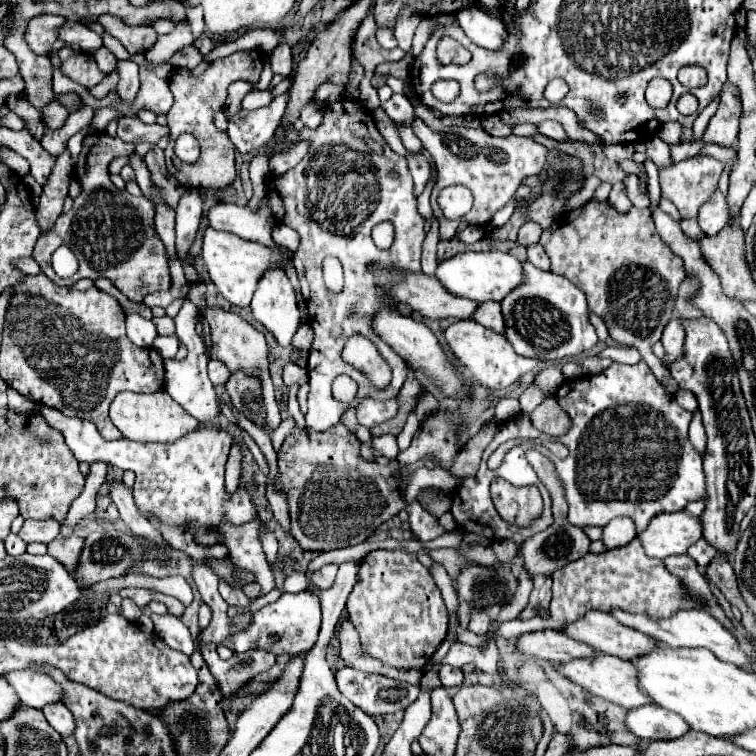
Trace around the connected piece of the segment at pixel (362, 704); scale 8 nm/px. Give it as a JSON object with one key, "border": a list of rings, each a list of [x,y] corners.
{"border":[[[342,668],[336,672],[336,684],[338,690],[352,702],[356,704],[364,714],[368,716],[384,716],[384,714],[396,714],[400,710],[406,710],[416,698],[420,688],[394,680],[394,678],[386,678],[382,674],[366,674],[362,670],[354,670],[354,668]]]}

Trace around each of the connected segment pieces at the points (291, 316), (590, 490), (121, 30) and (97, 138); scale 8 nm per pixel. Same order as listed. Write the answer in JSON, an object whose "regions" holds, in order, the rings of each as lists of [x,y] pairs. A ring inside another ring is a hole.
{"regions":[[[[282,268],[264,272],[250,308],[254,318],[274,334],[280,346],[290,344],[300,326],[300,312],[296,308],[294,288]]],[[[640,360],[638,364],[612,364],[610,368],[606,368],[604,372],[600,374],[594,374],[594,376],[582,376],[582,378],[574,378],[574,380],[566,380],[560,390],[558,390],[560,396],[558,402],[560,406],[572,416],[572,428],[566,436],[558,438],[562,444],[566,444],[570,448],[570,460],[574,460],[574,464],[566,466],[566,472],[564,474],[558,474],[558,478],[562,480],[562,486],[564,486],[564,494],[566,494],[566,502],[568,502],[568,522],[570,524],[576,524],[580,528],[586,528],[586,526],[606,526],[612,518],[616,516],[632,516],[636,526],[638,526],[638,532],[642,532],[648,524],[648,520],[660,512],[678,512],[682,510],[688,502],[692,500],[698,500],[698,498],[706,498],[706,488],[704,488],[704,472],[702,472],[702,458],[700,454],[692,448],[692,444],[688,442],[688,424],[692,420],[692,412],[680,408],[674,400],[674,396],[670,396],[662,384],[654,378],[652,370],[648,368],[648,364],[644,364],[644,360]]],[[[112,14],[100,16],[98,22],[106,28],[108,34],[116,36],[130,54],[136,54],[136,52],[142,52],[142,50],[150,50],[154,46],[156,38],[158,38],[154,28],[130,26],[124,20],[118,20],[118,16],[112,16]]],[[[92,132],[84,138],[82,142],[82,152],[80,152],[80,158],[78,158],[78,164],[74,168],[74,174],[82,186],[82,194],[74,200],[74,206],[68,214],[62,214],[54,228],[46,234],[46,236],[40,236],[38,242],[36,242],[36,248],[34,248],[34,254],[32,258],[40,264],[42,272],[56,284],[60,286],[72,286],[76,284],[80,278],[108,278],[122,294],[126,294],[130,300],[136,300],[136,302],[142,302],[144,296],[148,292],[158,292],[158,290],[168,290],[170,286],[170,270],[168,270],[168,256],[166,256],[166,248],[154,228],[154,206],[152,202],[148,202],[144,196],[130,196],[126,190],[118,190],[112,182],[110,182],[110,176],[108,176],[108,164],[110,160],[118,158],[118,156],[124,156],[128,152],[132,152],[134,146],[120,140],[118,136],[108,136],[104,132]],[[58,246],[68,246],[78,262],[80,262],[80,268],[78,272],[68,278],[68,280],[62,280],[52,264],[50,264],[50,258],[54,254],[54,250]]]]}

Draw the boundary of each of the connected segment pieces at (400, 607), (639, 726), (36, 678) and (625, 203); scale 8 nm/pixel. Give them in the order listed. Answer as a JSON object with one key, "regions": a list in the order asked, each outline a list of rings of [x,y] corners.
{"regions":[[[[374,550],[366,554],[360,562],[358,582],[354,584],[346,608],[350,612],[350,620],[356,626],[362,642],[362,652],[370,654],[372,658],[380,660],[390,668],[418,668],[422,670],[440,642],[446,638],[448,632],[448,612],[440,594],[440,588],[434,584],[426,566],[422,566],[416,554],[408,554],[402,550]]],[[[656,704],[632,708],[626,714],[626,728],[640,740],[672,740],[688,732],[688,724],[674,712],[668,712]]],[[[16,670],[4,674],[4,678],[8,680],[8,684],[12,684],[24,706],[32,706],[40,710],[50,702],[62,700],[60,686],[44,674],[36,674],[32,670]]],[[[618,182],[612,186],[612,192],[610,192],[610,198],[608,202],[618,210],[618,212],[628,212],[632,208],[632,202],[628,200],[626,192],[624,192],[624,186]]]]}

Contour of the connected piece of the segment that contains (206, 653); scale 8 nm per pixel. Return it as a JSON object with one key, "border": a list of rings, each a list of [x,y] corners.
{"border":[[[204,644],[202,656],[224,696],[224,700],[232,700],[236,692],[256,678],[262,672],[268,672],[276,664],[276,656],[264,650],[248,650],[244,654],[234,654],[230,660],[222,660],[216,654],[216,644]]]}

